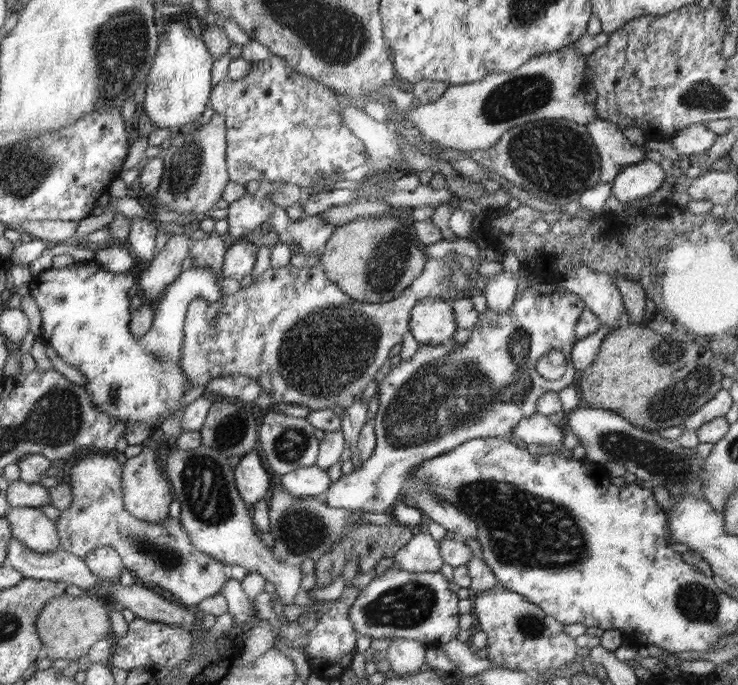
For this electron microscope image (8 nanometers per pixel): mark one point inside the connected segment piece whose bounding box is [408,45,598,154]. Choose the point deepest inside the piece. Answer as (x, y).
(474, 116)

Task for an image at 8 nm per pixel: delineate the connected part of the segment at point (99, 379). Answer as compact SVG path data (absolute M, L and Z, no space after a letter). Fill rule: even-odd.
M90 260L76 262L71 267L55 265L36 276L28 283L30 294L35 298L41 314L41 336L50 343L56 354L67 364L77 368L87 378L84 390L93 403L128 424L144 423L152 428L158 428L168 416L173 416L190 388L187 378L180 368L184 340L184 325L188 305L197 297L207 302L218 302L224 297L221 285L215 279L215 274L205 268L191 268L180 274L175 284L170 285L157 305L157 320L144 336L136 337L128 330L130 306L128 306L128 288L134 286L134 276L128 272L112 274L102 266Z

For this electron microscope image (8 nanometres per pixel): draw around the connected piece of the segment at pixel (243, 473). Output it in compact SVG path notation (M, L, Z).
M256 449L241 457L235 468L235 477L239 494L248 505L254 506L270 490L270 474Z

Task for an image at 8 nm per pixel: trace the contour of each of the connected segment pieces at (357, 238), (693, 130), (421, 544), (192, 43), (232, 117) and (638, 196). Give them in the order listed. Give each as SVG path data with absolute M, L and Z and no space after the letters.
M390 212L377 217L359 216L350 222L336 227L334 232L329 236L330 240L326 242L326 246L321 255L321 265L327 271L328 278L352 299L360 302L381 303L394 300L399 297L414 281L418 278L426 268L426 260L430 256L426 256L418 244L410 238L408 228L400 222L400 216L393 216Z
M704 124L688 126L687 129L675 133L671 146L682 156L692 160L701 160L716 142L716 136Z
M428 533L414 535L393 556L395 566L408 572L443 571L446 565L440 554L439 544Z
M174 21L163 24L164 32L160 34L159 52L148 82L144 88L144 103L140 110L152 120L154 128L166 128L179 131L181 126L192 124L200 119L200 114L208 106L208 96L212 88L210 70L212 70L212 56L206 50L202 38L194 36L193 30L186 22Z
M270 54L266 59L252 62L248 74L241 79L233 81L228 76L223 78L217 85L216 90L212 91L211 105L214 113L224 116L224 122L227 126L227 170L230 172L230 181L238 184L247 185L253 180L262 182L278 182L291 183L305 190L312 187L318 182L318 178L328 179L337 175L342 177L342 172L350 172L352 168L366 167L366 150L364 150L363 140L360 140L346 124L344 124L342 116L340 116L340 104L336 100L336 94L329 87L316 82L315 79L308 78L307 75L300 74L287 65L285 58Z
M644 160L634 166L624 168L611 183L612 195L625 203L644 202L644 196L656 192L666 181L661 164Z

